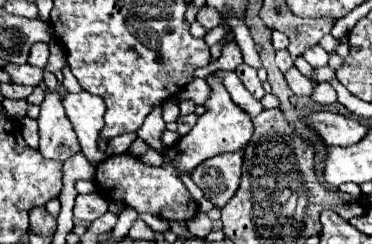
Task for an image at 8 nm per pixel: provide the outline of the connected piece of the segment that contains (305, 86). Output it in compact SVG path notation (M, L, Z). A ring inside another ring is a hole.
M291 67L291 71L285 75L285 79L287 79L287 83L289 83L289 89L291 89L295 95L305 97L305 99L309 99L309 97L313 95L315 85L313 85L307 77L303 77L297 67Z

